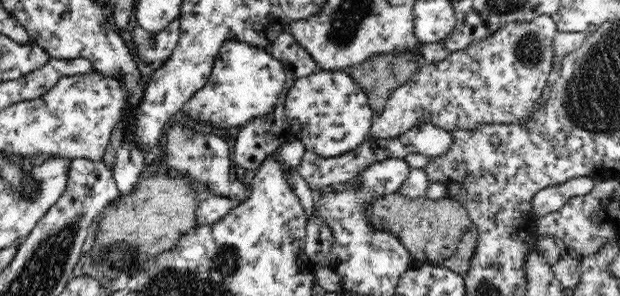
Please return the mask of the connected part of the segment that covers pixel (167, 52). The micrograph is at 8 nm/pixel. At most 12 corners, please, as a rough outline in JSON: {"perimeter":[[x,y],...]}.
{"perimeter":[[179,19],[153,37],[133,29],[135,54],[151,66],[178,45]]}

